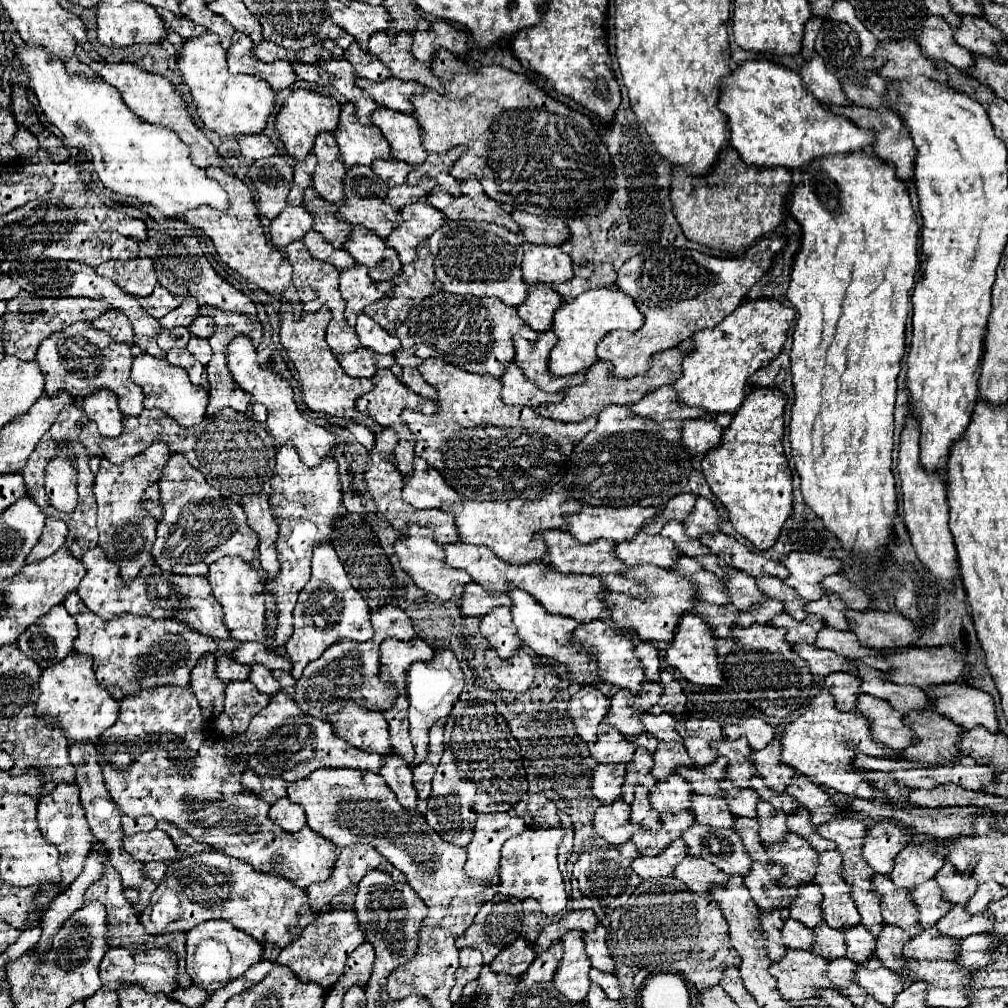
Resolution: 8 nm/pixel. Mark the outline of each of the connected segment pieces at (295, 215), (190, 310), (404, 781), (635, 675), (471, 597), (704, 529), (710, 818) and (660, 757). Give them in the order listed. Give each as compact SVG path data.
M286 207L270 225L272 243L278 249L300 241L308 231L312 231L312 217L304 207Z
M190 299L190 301L184 301L178 309L170 311L162 321L160 325L164 329L174 329L174 327L190 327L192 321L198 317L198 301Z
M392 753L390 757L384 757L384 767L382 767L380 775L384 777L386 785L394 791L398 803L410 815L418 815L418 795L416 795L416 789L412 785L410 767L406 763L402 763L396 753Z
M594 621L594 623L586 623L582 625L582 633L578 633L578 641L582 641L582 645L590 645L590 649L594 649L594 657L598 659L598 671L600 677L606 683L630 689L632 693L642 693L642 683L646 681L644 669L634 653L634 643L630 641L630 637L626 633L622 633L618 629L618 625L614 625L614 621Z
M470 583L466 585L466 593L462 595L460 601L460 613L470 617L470 615L478 615L482 617L490 613L494 607L512 607L512 601L506 593L498 593L498 591L487 591L482 589L478 583Z
M698 497L694 513L690 513L690 517L684 521L686 533L690 533L690 537L700 537L704 533L718 533L720 531L720 519L718 519L718 509L704 497Z
M692 795L692 811L696 815L696 823L710 827L734 827L734 815L728 809L726 799L708 797L708 795Z
M660 743L658 751L654 753L654 761L656 765L652 769L652 775L658 781L666 781L670 775L676 773L678 767L696 767L682 743Z

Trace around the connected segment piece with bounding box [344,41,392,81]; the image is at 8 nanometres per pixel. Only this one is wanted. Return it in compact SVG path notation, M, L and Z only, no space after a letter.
M356 41L346 49L344 57L346 57L346 61L350 61L356 67L358 77L364 77L370 81L386 81L392 75L390 69L386 69L386 65L378 57L362 51Z

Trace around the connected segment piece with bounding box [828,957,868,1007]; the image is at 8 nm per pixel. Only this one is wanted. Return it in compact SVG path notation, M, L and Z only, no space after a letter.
M842 957L842 959L832 959L830 961L830 973L828 973L828 977L834 981L834 985L840 989L840 991L850 991L850 989L860 989L860 1007L862 1007L862 1003L864 1003L864 999L868 997L866 995L866 991L860 987L860 985L856 985L854 983L854 973L856 973L856 965L848 959L848 957Z

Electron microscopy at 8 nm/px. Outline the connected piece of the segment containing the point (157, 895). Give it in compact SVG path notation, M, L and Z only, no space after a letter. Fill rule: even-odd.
M210 849L170 863L166 877L150 897L150 911L138 913L138 921L144 925L148 935L164 935L190 931L194 925L208 919L224 919L254 937L258 943L278 943L286 947L300 937L300 931L310 921L318 917L316 913L298 917L298 909L306 909L306 897L302 897L302 893L302 889L290 885L290 881L278 875L258 873L252 865ZM298 921L302 921L302 929L298 929Z

